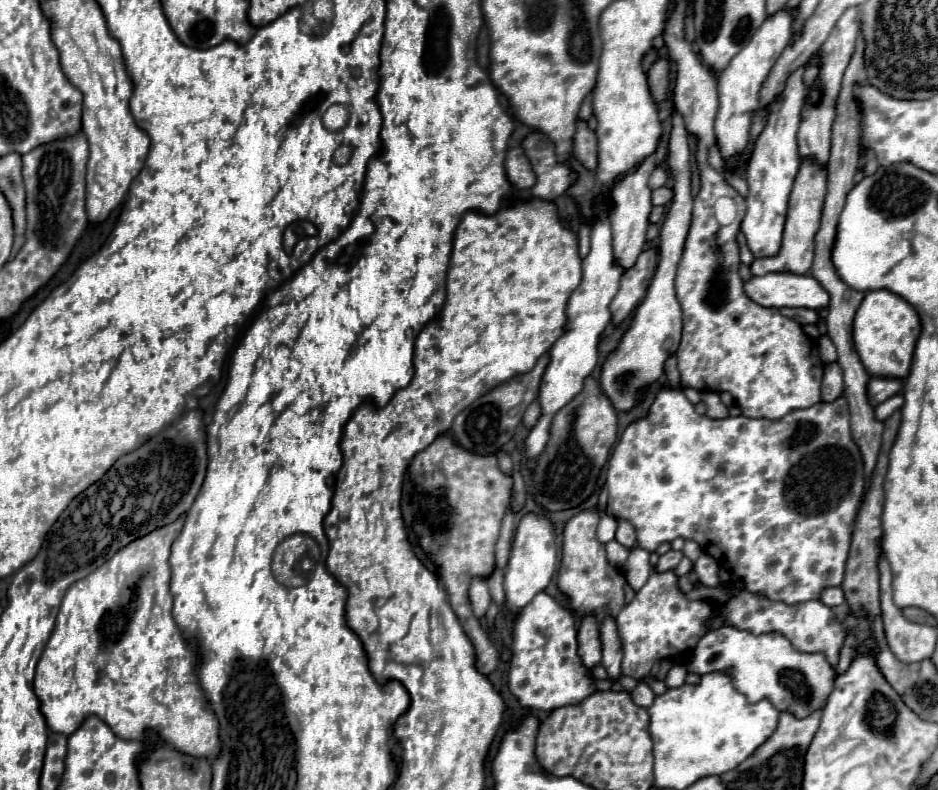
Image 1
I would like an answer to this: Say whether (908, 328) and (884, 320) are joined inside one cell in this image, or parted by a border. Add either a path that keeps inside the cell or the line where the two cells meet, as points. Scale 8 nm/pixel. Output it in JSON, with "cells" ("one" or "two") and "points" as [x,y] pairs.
{"cells":"one","points":[[902,330]]}

